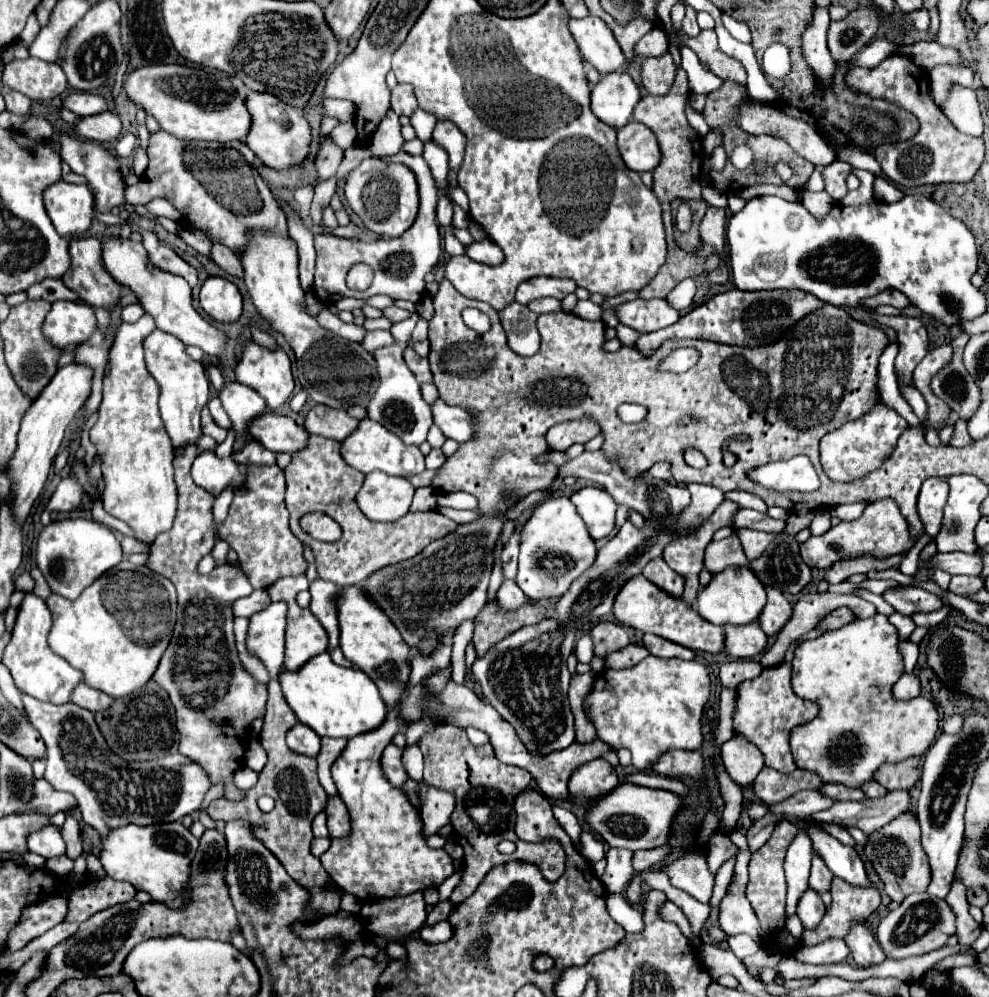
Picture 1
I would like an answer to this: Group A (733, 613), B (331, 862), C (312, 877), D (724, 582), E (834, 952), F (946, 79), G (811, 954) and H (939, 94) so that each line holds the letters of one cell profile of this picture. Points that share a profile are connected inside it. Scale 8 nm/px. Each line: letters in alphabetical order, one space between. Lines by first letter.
A D
B
C
E G
F H

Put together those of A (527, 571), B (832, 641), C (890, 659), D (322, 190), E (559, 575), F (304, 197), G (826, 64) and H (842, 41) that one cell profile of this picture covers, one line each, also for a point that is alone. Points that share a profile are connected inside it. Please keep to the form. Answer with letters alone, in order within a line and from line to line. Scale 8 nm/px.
A E
B C
D
F
G
H

